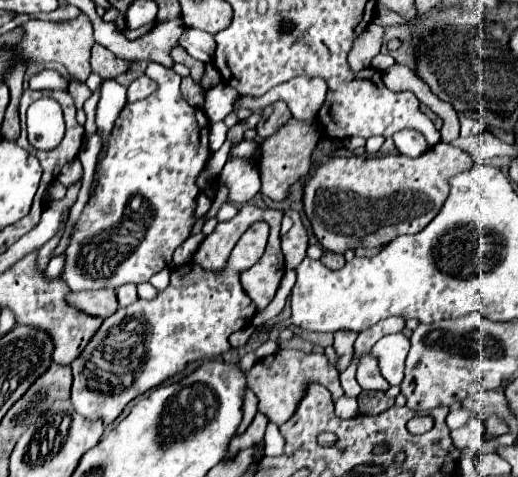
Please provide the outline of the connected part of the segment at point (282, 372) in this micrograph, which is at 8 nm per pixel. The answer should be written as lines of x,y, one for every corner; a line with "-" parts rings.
278,351
270,357
264,357
264,359
258,359
254,363
254,367
250,371
246,371
246,379
248,379
248,387
256,393
258,397
258,411
264,413
272,423
276,425
282,425
284,421
288,421
296,409
296,403
300,401
302,397
302,391
306,387
306,383
310,381
318,381
322,383
331,396
334,397
334,401
338,401
344,391
338,379
338,371
330,365
328,357
324,353
302,353
302,351

